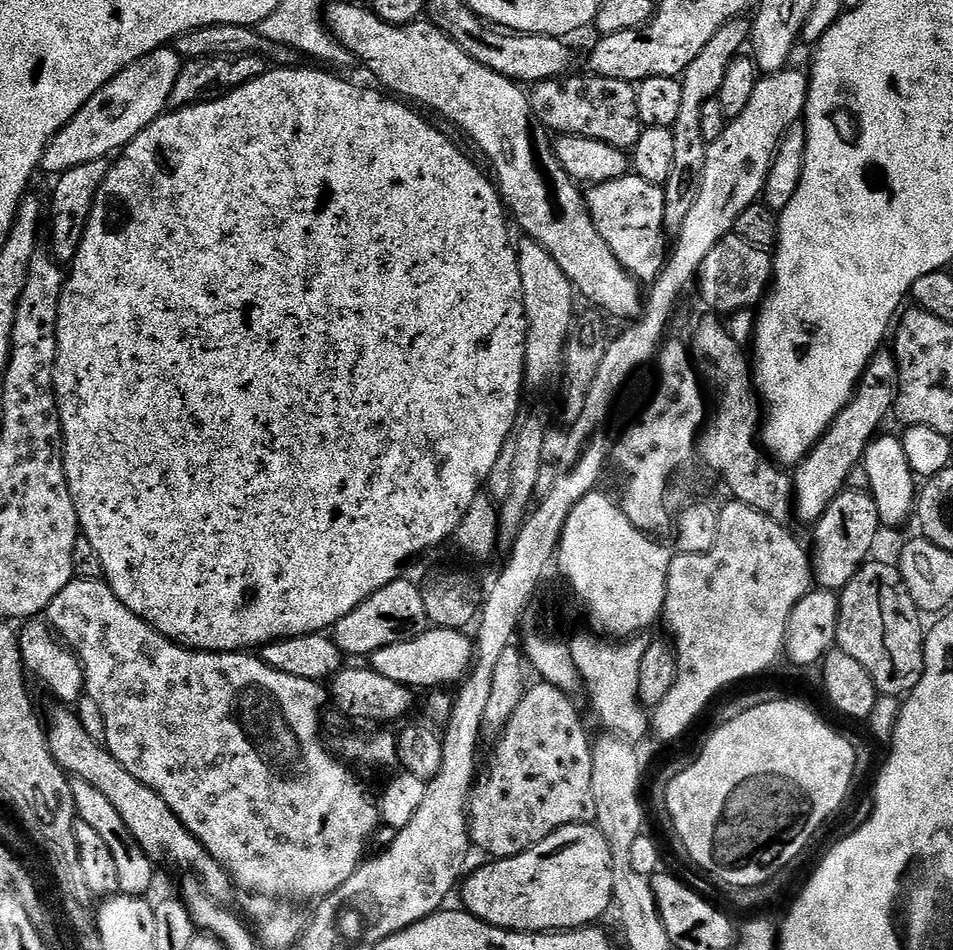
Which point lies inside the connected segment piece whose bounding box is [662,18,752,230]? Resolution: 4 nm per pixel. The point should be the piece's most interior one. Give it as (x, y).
(702, 81)

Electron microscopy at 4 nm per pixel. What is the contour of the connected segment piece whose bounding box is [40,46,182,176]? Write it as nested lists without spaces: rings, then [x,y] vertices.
[[[165,46],[122,70],[48,144],[41,171],[59,176],[75,166],[107,159],[110,154],[129,147],[133,140],[139,140],[158,117],[165,115],[181,67],[182,57],[175,47]]]

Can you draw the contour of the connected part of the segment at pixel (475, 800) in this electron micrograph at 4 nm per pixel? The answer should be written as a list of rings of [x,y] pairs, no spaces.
[[[543,682],[529,687],[520,700],[511,719],[503,729],[488,776],[477,779],[470,797],[468,835],[471,843],[476,844],[492,860],[514,858],[529,852],[535,844],[550,838],[562,826],[571,824],[590,824],[596,818],[594,802],[594,770],[592,769],[593,741],[588,741],[584,720],[576,709],[575,699],[562,690]]]

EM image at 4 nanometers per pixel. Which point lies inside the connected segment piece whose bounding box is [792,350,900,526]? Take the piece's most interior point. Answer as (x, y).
(818, 478)

